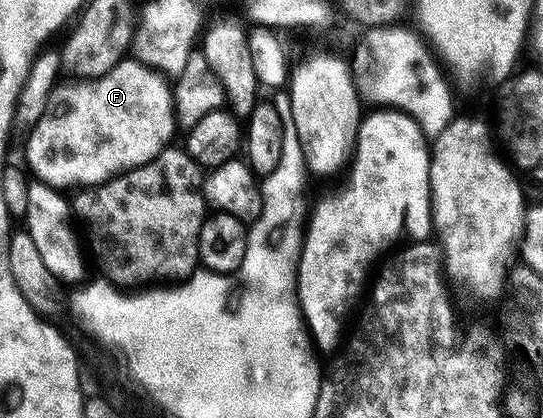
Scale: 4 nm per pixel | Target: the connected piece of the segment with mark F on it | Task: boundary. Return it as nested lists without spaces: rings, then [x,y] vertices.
[[[123,59],[99,77],[70,79],[67,85],[55,84],[46,104],[44,115],[35,125],[29,126],[30,138],[26,141],[26,161],[29,172],[39,182],[61,191],[74,191],[79,187],[93,187],[117,173],[126,173],[140,167],[171,144],[176,134],[174,95],[172,85],[157,69],[149,69],[133,59]]]

